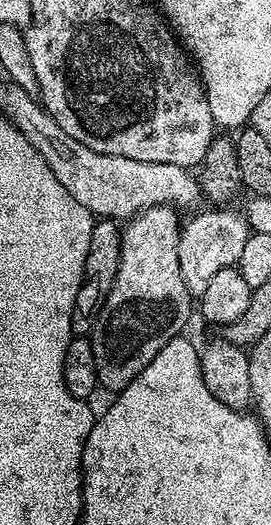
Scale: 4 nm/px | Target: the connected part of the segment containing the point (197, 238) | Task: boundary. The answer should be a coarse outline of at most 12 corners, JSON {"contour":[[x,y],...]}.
{"contour":[[233,208],[182,225],[182,278],[193,296],[238,265],[251,235]]}

